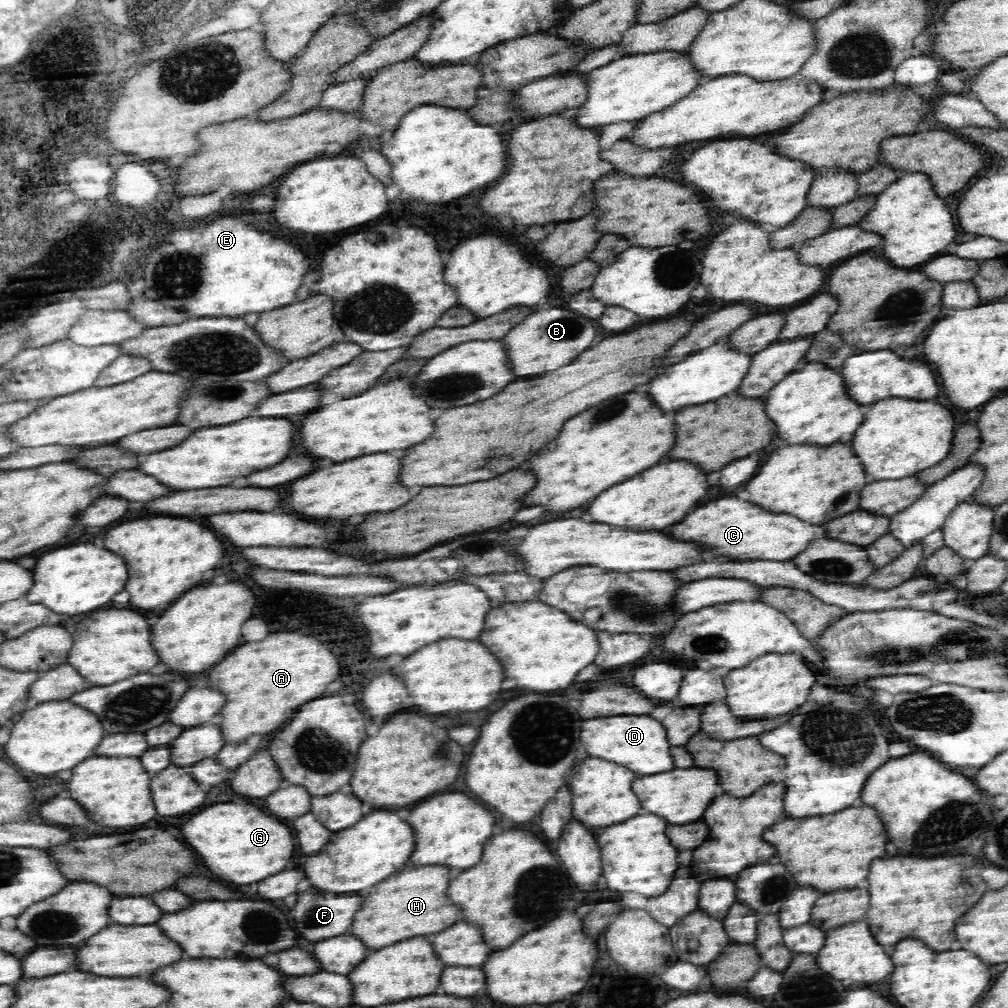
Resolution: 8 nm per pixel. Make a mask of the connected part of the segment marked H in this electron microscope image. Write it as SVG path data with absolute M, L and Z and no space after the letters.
M424 866L422 870L404 868L392 874L378 882L378 886L372 886L352 922L352 934L368 948L380 950L406 938L446 930L446 926L454 924L454 906L446 906L446 886L450 880L450 870L442 870L442 866Z

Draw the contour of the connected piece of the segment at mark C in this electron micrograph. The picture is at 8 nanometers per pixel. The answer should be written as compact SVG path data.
M718 498L706 506L690 512L680 524L672 528L672 538L684 542L698 542L708 552L730 560L784 560L792 561L796 554L808 548L814 538L826 537L824 526L806 526L788 514L772 514L768 510L754 510L750 502L734 498Z

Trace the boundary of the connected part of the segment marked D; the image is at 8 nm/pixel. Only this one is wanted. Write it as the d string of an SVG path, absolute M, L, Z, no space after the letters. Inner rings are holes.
M606 716L592 718L582 724L580 734L582 746L590 756L622 764L636 774L658 774L674 768L674 758L670 754L670 742L662 724L650 716Z

